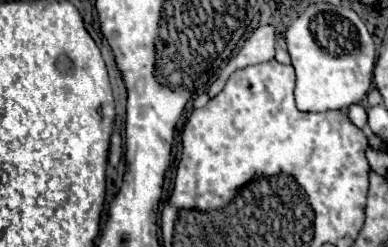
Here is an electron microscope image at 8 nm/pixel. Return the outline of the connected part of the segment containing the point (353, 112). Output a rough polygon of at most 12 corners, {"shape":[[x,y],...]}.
{"shape":[[360,103],[348,107],[348,117],[358,127],[366,125],[366,109]]}

